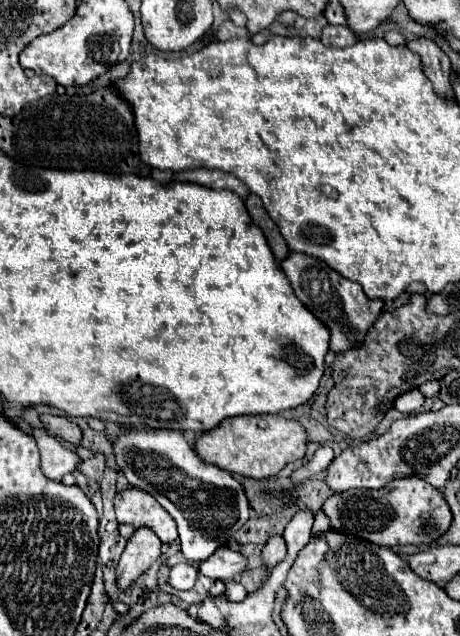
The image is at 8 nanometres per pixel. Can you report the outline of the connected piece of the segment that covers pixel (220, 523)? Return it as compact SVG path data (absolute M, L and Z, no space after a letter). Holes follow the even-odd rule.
M129 430L119 432L113 442L113 454L119 470L131 486L149 492L173 516L179 530L181 552L193 562L201 564L249 520L249 504L243 486L215 464L205 464L193 452L181 432L173 430ZM211 502L217 502L216 508Z

